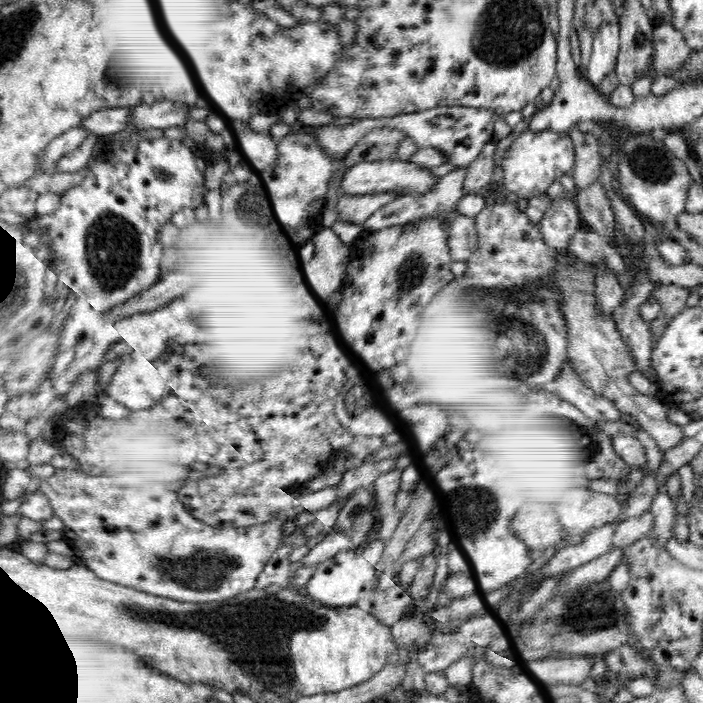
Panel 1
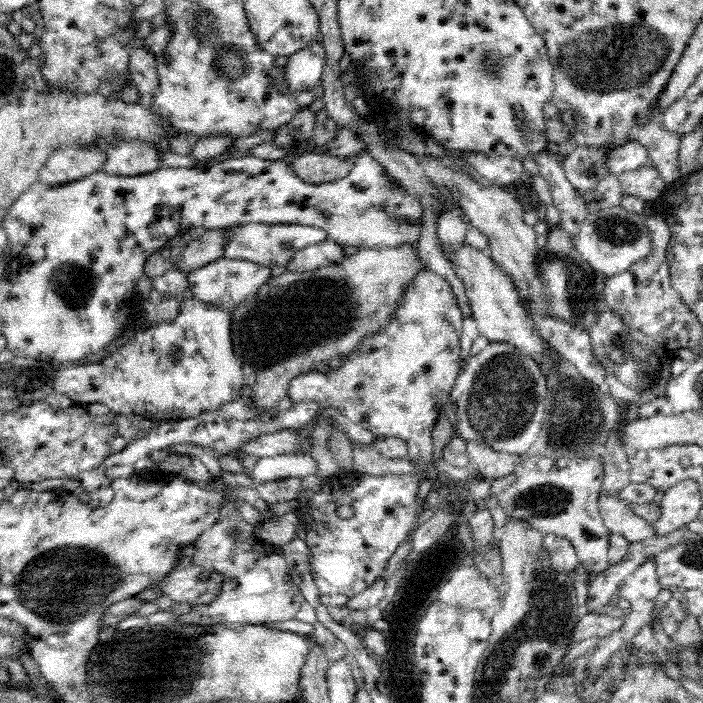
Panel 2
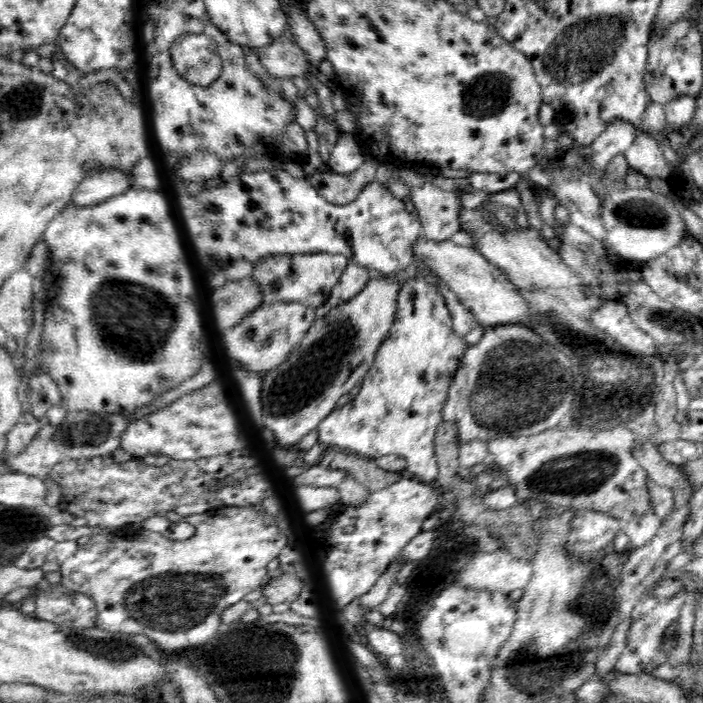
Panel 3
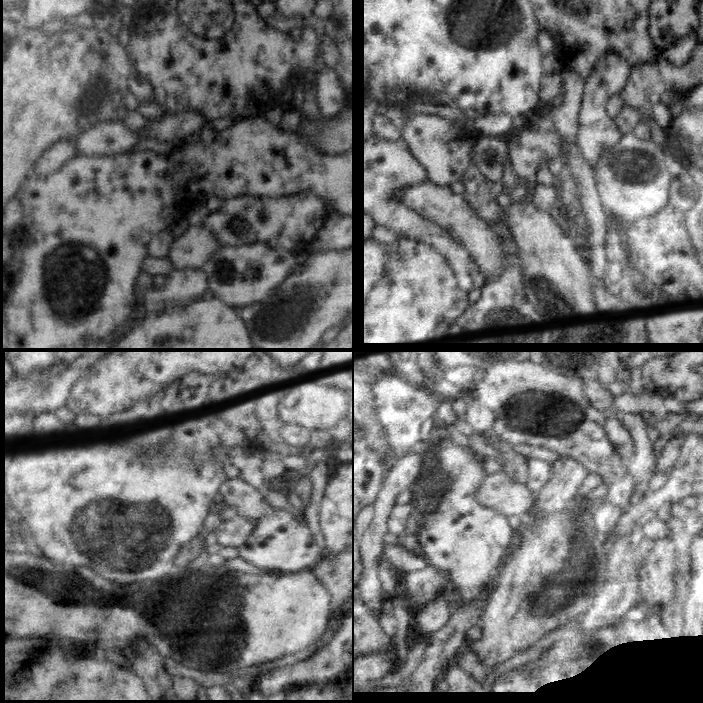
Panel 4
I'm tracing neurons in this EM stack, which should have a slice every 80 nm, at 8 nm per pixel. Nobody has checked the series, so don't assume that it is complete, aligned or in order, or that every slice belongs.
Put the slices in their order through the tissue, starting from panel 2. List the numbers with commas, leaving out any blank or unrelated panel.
2, 3, 4, 1

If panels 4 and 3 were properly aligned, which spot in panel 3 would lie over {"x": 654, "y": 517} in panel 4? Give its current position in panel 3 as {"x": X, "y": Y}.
{"x": 679, "y": 571}

